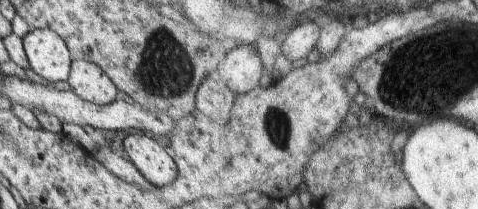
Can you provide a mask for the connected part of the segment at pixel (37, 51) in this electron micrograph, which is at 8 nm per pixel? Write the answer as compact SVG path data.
M47 28L28 31L22 39L30 68L50 84L67 81L72 57L58 33Z

